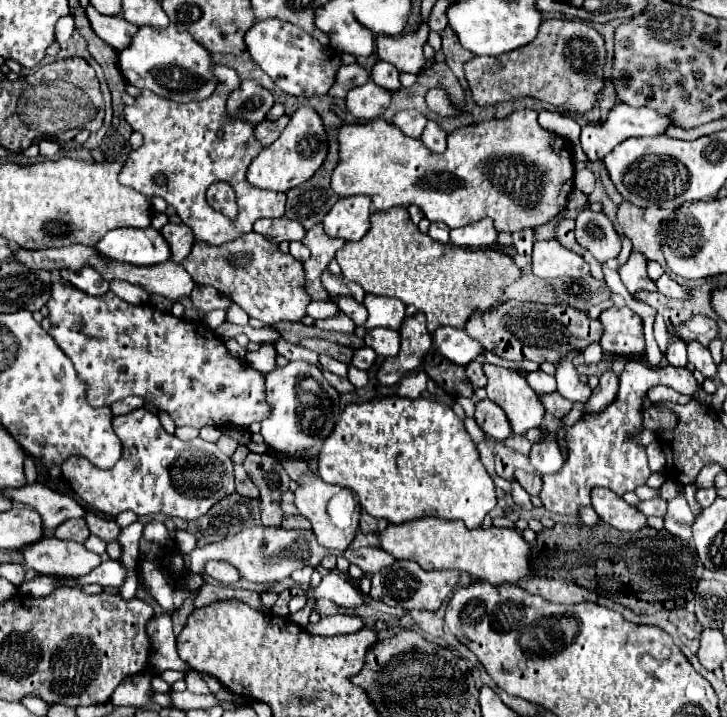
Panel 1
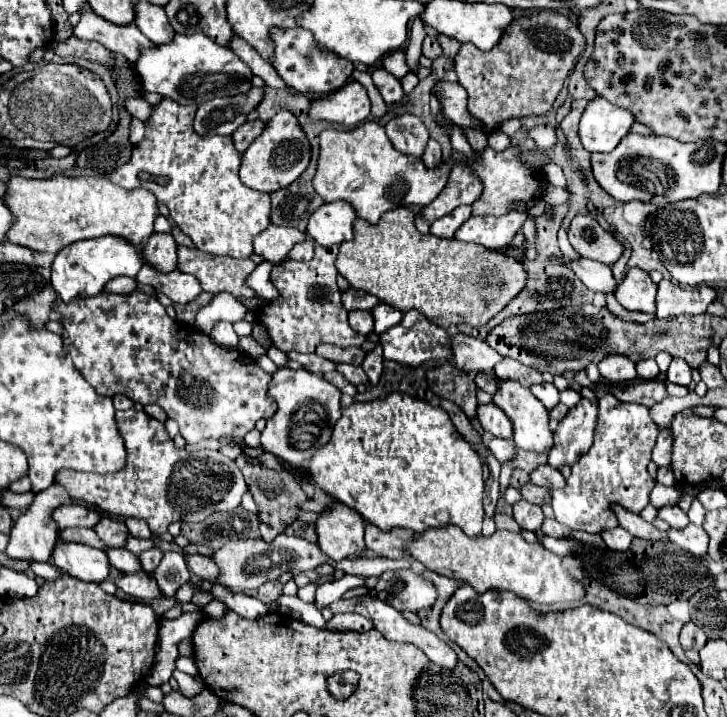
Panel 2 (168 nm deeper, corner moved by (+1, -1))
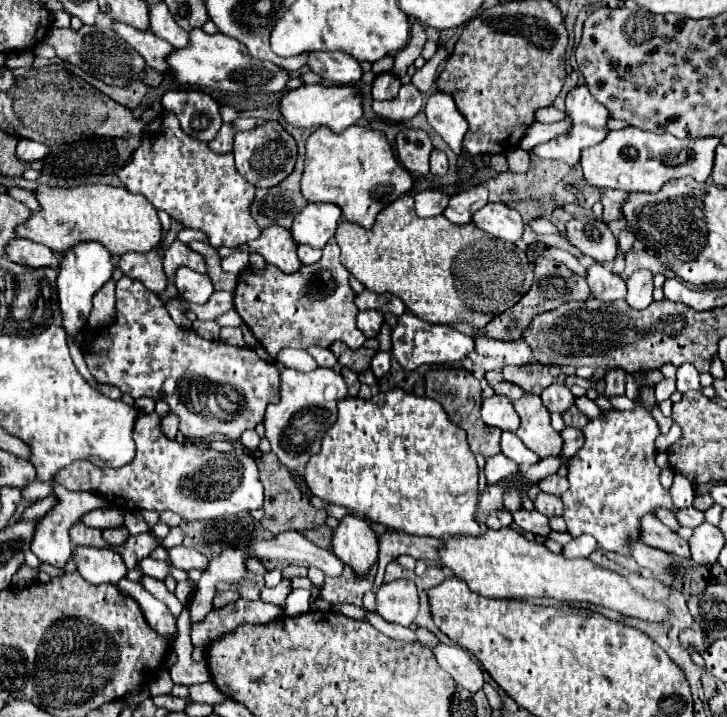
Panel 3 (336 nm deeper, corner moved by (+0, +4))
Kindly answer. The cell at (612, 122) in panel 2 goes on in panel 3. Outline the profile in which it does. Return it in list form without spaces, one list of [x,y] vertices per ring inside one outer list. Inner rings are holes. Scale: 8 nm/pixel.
[[[582,84],[582,86],[576,86],[568,92],[566,96],[566,116],[570,118],[570,132],[568,134],[560,134],[548,142],[542,142],[538,146],[532,148],[532,154],[538,156],[538,158],[562,158],[572,168],[580,162],[580,152],[588,146],[594,146],[598,142],[602,142],[608,134],[608,128],[606,128],[606,120],[608,120],[608,112],[606,108],[602,108],[594,98],[592,94],[588,92],[588,88]]]

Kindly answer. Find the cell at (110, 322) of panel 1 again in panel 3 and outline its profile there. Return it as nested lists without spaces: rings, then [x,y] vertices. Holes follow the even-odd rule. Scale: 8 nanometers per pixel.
[[[120,278],[116,282],[116,320],[108,330],[110,336],[98,336],[90,352],[84,354],[86,364],[98,384],[112,384],[132,398],[150,396],[154,400],[168,402],[170,410],[180,418],[180,432],[188,440],[206,440],[212,434],[220,434],[234,442],[244,430],[256,428],[264,420],[266,406],[278,402],[280,370],[276,364],[264,362],[250,348],[236,348],[220,340],[204,340],[194,330],[180,328],[170,318],[164,302],[138,284],[138,280]]]

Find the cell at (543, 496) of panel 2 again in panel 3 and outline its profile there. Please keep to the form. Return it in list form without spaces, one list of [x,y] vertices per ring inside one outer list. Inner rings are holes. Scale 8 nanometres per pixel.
[[[540,492],[538,498],[536,498],[536,510],[542,512],[544,516],[552,518],[552,516],[562,516],[562,500],[560,496],[552,496],[552,494],[546,494],[546,492]]]

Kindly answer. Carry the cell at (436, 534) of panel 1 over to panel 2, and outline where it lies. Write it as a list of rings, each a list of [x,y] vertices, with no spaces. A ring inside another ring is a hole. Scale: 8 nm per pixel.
[[[443,525],[439,529],[427,529],[409,541],[409,555],[423,563],[427,569],[459,579],[471,585],[477,593],[489,589],[511,591],[517,597],[535,603],[557,603],[575,601],[585,595],[583,585],[573,581],[561,567],[561,559],[547,551],[541,543],[527,543],[519,533],[495,531],[491,537],[477,535],[467,537],[455,525]]]

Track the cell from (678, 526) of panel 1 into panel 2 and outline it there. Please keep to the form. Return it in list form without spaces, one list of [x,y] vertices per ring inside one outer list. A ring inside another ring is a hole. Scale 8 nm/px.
[[[687,525],[685,529],[669,529],[667,539],[677,543],[679,547],[683,547],[685,551],[689,551],[693,555],[705,555],[707,553],[709,537],[707,537],[703,527]]]

